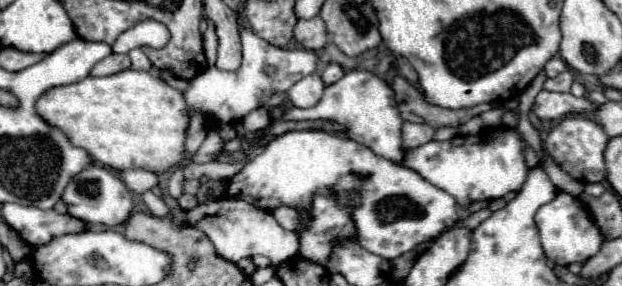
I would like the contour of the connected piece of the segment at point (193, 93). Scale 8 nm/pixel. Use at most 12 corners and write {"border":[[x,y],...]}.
{"border":[[244,26],[240,70],[208,66],[190,112],[234,124],[316,72],[312,50],[272,46]]}

